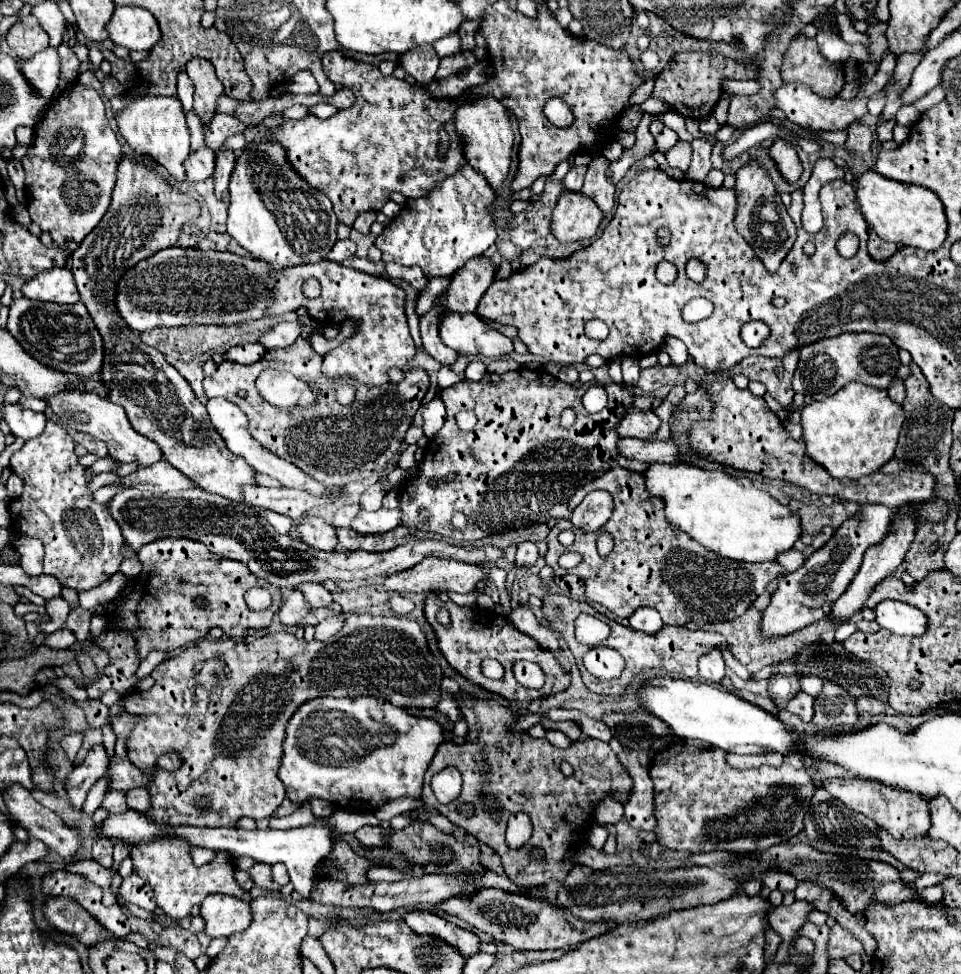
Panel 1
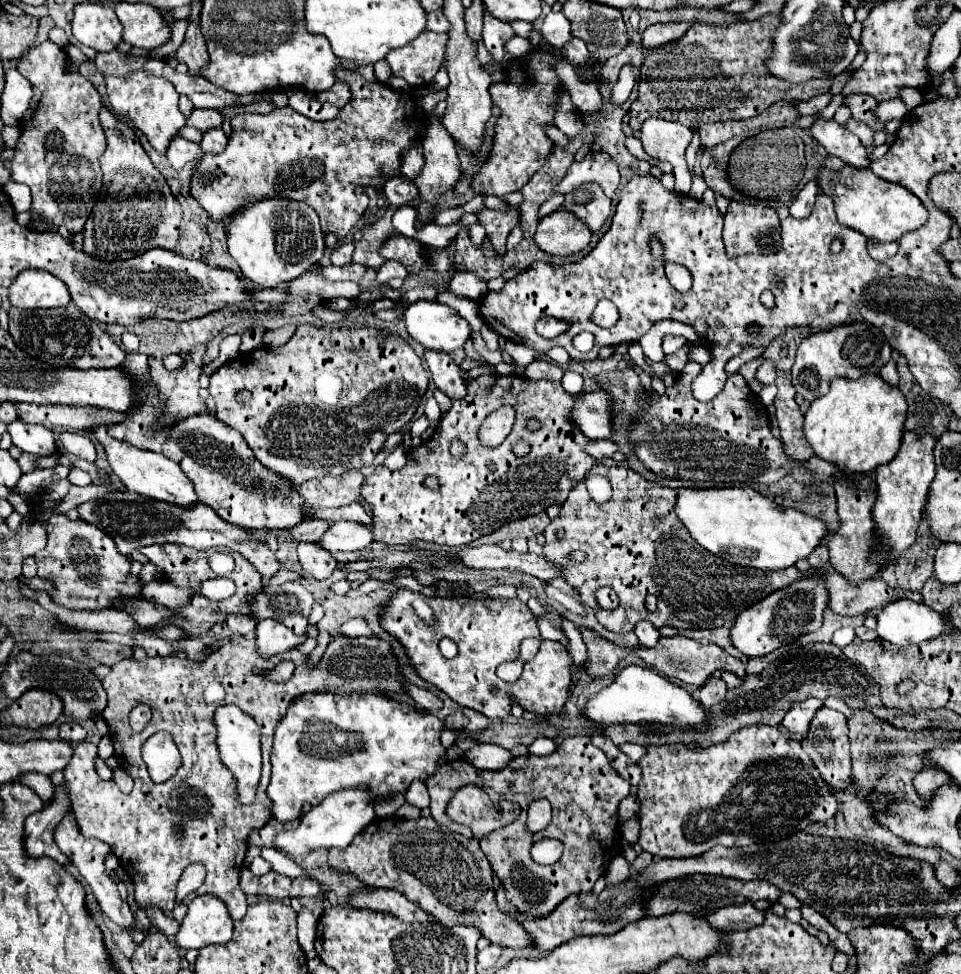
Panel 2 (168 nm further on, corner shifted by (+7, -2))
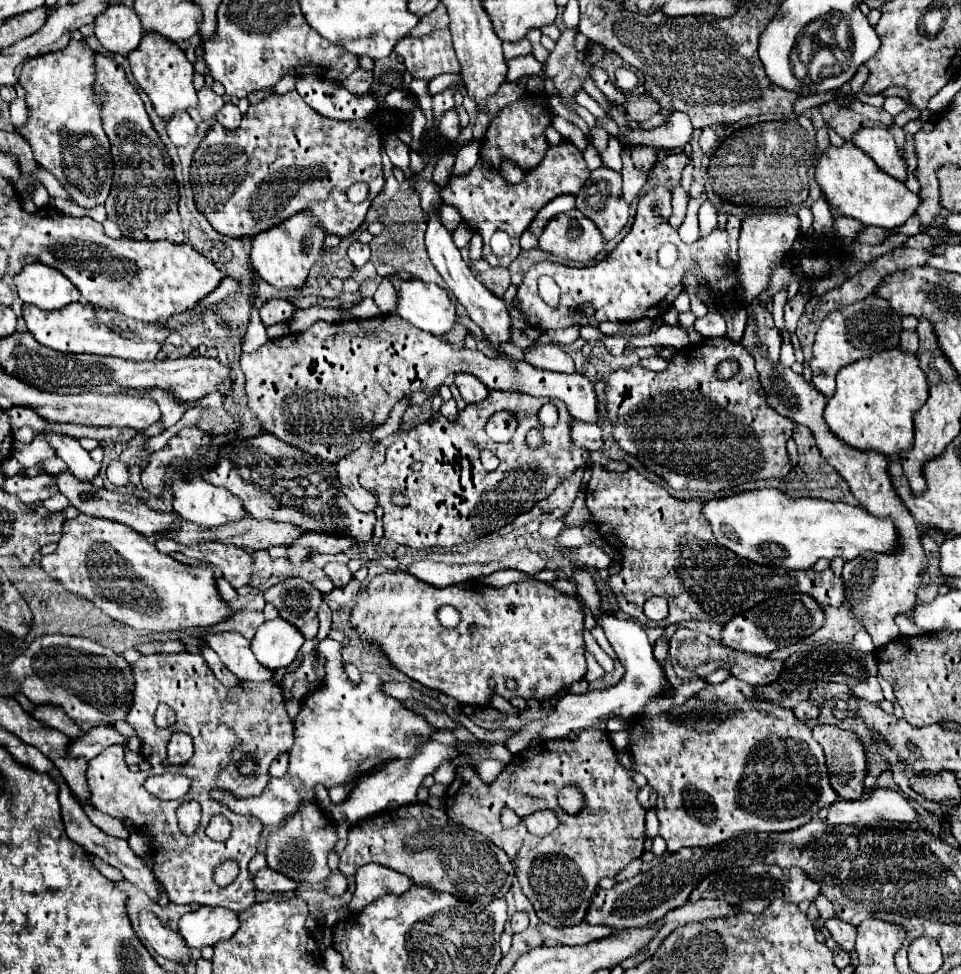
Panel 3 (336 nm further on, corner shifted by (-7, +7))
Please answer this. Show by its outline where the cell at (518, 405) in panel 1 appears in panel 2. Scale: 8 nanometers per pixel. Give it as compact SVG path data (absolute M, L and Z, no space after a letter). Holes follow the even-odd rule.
M488 374L488 376L478 376L472 382L468 382L466 390L468 390L466 398L462 398L460 402L452 400L452 406L446 412L446 416L442 416L436 432L426 442L422 442L418 448L408 450L408 454L406 454L408 462L402 470L390 472L388 468L378 466L374 470L374 474L364 480L362 496L372 504L372 514L374 514L372 526L374 526L376 542L384 542L388 546L410 544L414 540L428 540L428 542L434 542L440 546L468 544L462 538L462 522L470 522L472 538L476 538L476 532L480 538L480 536L486 536L486 534L502 528L506 522L540 514L554 504L562 504L568 498L570 490L596 464L596 460L592 456L588 456L584 450L584 446L590 440L582 434L582 430L578 430L578 426L570 418L572 408L578 398L564 392L560 382L550 382L550 380L536 382L526 376L516 376L516 374L512 374L512 376ZM502 406L512 406L516 410L516 422L514 422L512 432L506 436L506 440L500 446L488 448L480 442L478 432L480 432L484 418ZM530 418L540 420L542 426L538 430L530 430L528 428ZM454 440L462 442L466 448L462 458L456 458L450 454L450 446ZM518 440L526 440L532 446L528 456L516 456L512 452L512 448ZM490 462L496 466L494 470L488 468ZM428 474L434 474L440 480L440 490L426 490L422 486L422 480Z

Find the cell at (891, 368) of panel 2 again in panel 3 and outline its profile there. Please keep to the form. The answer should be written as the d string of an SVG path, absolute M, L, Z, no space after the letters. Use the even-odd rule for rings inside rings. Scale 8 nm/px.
M902 331L900 333L900 347L904 351L916 353L918 351L918 333L916 331Z

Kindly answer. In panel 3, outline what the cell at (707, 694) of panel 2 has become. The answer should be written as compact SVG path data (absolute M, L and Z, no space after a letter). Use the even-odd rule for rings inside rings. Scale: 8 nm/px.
M728 677L720 685L708 685L708 687L700 689L696 693L696 697L700 697L700 699L712 699L712 701L722 699L726 705L736 705L734 713L730 717L726 717L726 721L722 721L710 733L698 733L696 729L688 729L688 727L672 721L666 713L662 713L658 717L638 715L638 717L634 717L634 721L628 721L626 731L630 733L630 739L628 739L630 761L632 761L634 769L648 779L648 785L652 785L658 791L656 811L658 811L658 819L660 819L660 837L664 837L670 853L674 853L678 849L684 849L684 847L712 847L716 843L728 841L728 839L732 839L736 835L742 835L742 833L754 833L754 831L756 833L782 833L782 831L798 829L804 823L810 823L818 815L820 809L830 807L834 801L838 801L838 795L830 787L830 777L828 777L828 771L826 771L822 747L814 741L810 727L806 723L798 721L790 709L782 709L780 705L766 705L766 701L750 701L750 689L754 689L754 687L746 685L744 681L738 681L736 677Z

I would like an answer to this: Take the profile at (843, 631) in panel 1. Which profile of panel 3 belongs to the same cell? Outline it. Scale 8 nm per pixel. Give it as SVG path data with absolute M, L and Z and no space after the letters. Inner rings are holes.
M858 631L856 635L854 635L854 647L858 647L858 649L862 649L864 653L874 653L874 643L872 643L872 637L866 633L866 631Z

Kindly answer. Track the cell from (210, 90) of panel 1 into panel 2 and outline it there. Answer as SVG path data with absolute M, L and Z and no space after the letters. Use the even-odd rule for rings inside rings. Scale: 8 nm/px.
M200 2L192 4L192 14L190 14L190 26L186 30L186 38L180 44L178 52L176 52L176 60L180 64L188 66L188 74L192 76L200 76L200 70L204 70L204 66L208 64L208 50L206 50L206 42L204 36L200 32Z

